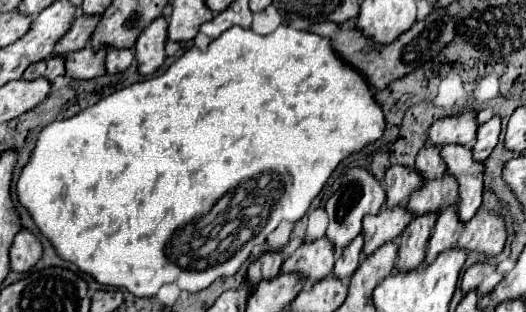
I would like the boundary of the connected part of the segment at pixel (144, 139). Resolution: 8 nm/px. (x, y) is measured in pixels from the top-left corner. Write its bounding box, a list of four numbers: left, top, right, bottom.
[18,22,386,296]

